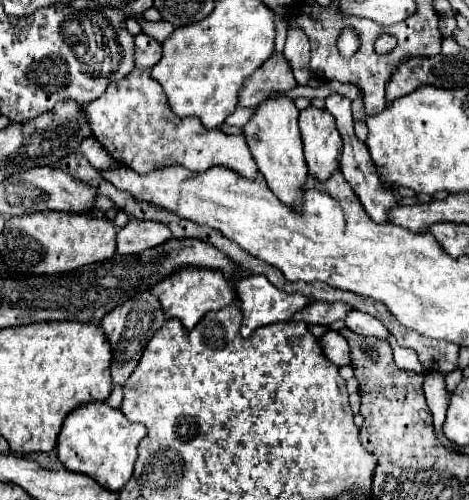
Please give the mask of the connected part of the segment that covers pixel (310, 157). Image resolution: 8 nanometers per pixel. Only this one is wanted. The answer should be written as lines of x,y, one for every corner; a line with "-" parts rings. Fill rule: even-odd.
310,105
300,111
300,133
308,171
320,181
326,181
338,169
342,151
342,139
334,117
330,117
326,109

